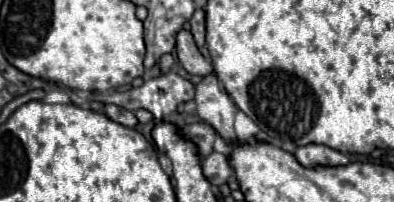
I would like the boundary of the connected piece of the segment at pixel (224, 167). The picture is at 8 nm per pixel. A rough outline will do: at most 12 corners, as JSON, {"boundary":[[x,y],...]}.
{"boundary":[[212,152],[202,160],[204,176],[222,186],[232,174],[228,156]]}

